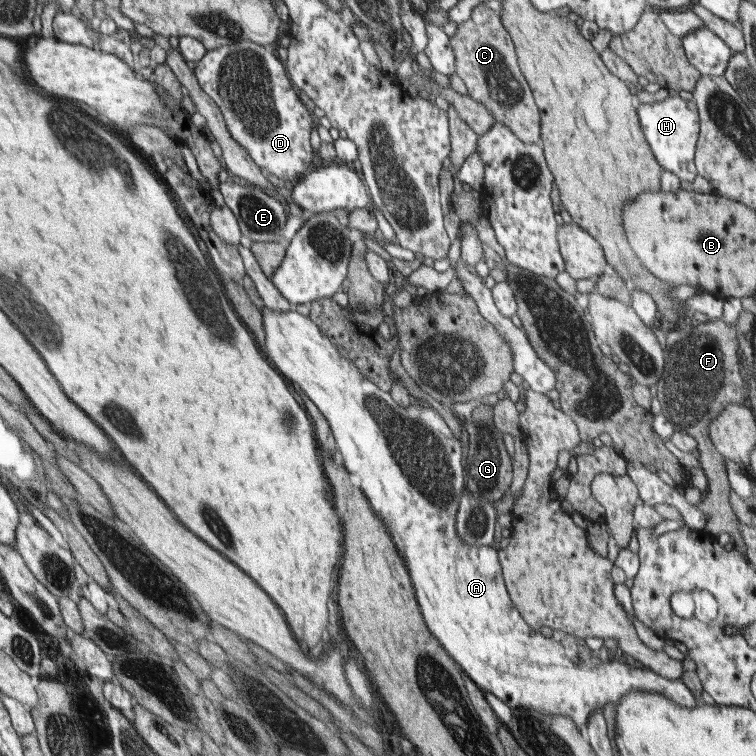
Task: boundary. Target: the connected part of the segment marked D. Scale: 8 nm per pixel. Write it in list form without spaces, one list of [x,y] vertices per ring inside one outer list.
[[[240,41],[211,50],[194,69],[201,89],[214,100],[222,112],[224,122],[232,139],[250,156],[250,159],[265,173],[283,181],[295,181],[298,174],[306,174],[312,162],[310,130],[314,128],[310,112],[296,96],[282,62],[268,52],[266,47],[250,41]]]

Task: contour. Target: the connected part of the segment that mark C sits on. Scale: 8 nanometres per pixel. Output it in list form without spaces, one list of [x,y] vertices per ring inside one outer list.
[[[484,2],[476,5],[470,18],[458,23],[450,44],[456,58],[456,74],[464,81],[468,94],[486,106],[494,120],[512,129],[522,142],[538,142],[541,112],[519,67],[515,44],[500,16]]]

